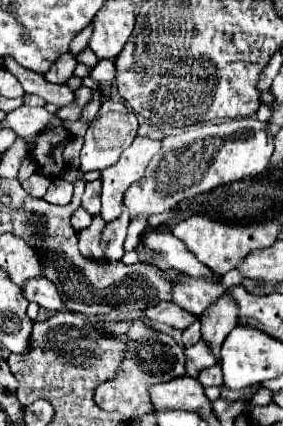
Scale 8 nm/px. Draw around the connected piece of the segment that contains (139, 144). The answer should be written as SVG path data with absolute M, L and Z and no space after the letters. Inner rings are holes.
M138 137L132 141L126 151L122 151L120 161L102 171L102 219L106 223L122 215L122 195L124 191L138 181L150 159L160 151L160 141Z

